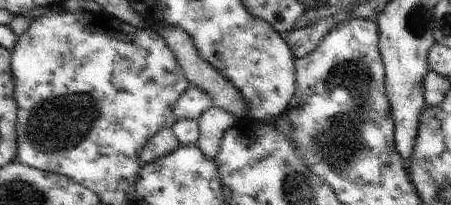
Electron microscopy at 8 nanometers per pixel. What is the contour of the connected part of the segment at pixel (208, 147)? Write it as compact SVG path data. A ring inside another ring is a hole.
M214 106L205 110L197 121L200 131L197 144L202 148L204 156L215 158L220 150L224 132L232 128L239 119L234 114Z

